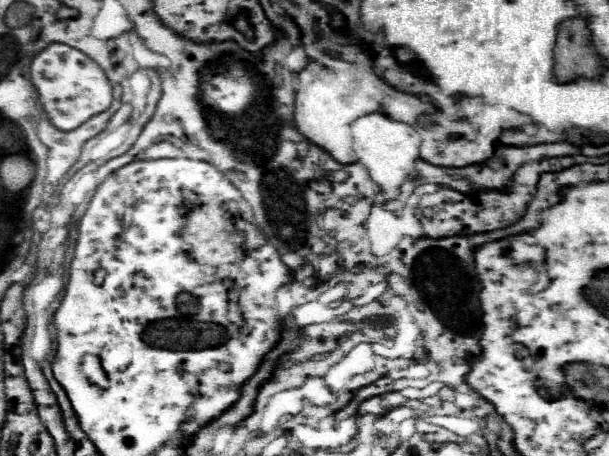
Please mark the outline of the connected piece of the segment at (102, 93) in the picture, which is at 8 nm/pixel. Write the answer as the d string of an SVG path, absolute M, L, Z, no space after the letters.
M54 42L34 56L30 64L32 84L40 94L40 102L58 130L74 130L94 114L104 112L112 104L112 84L102 68L84 52Z

